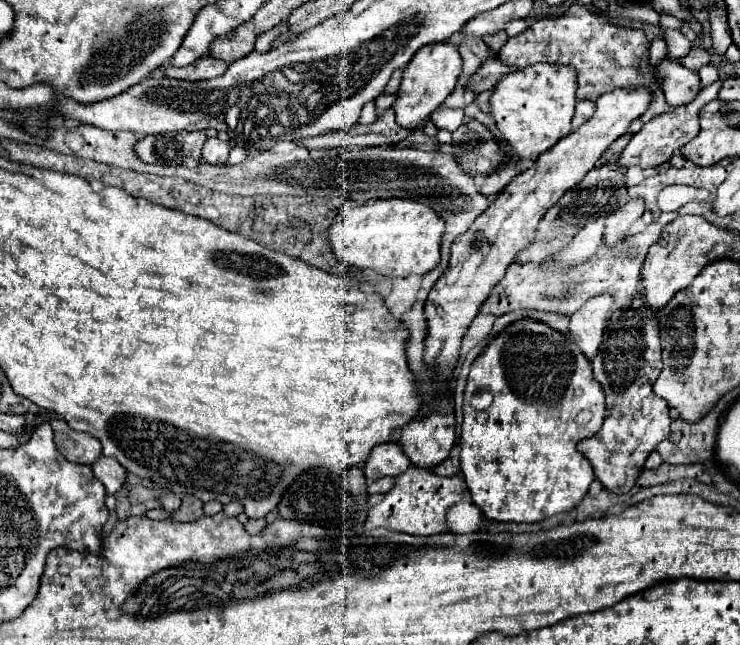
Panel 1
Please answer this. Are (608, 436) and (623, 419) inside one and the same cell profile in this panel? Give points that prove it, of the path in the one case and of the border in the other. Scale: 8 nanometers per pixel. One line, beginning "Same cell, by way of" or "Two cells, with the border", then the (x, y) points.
Same cell, by way of (608, 428), (619, 430)

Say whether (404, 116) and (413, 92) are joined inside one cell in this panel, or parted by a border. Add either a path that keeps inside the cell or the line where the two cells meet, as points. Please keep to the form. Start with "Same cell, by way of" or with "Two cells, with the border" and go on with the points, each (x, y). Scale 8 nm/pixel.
Same cell, by way of (401, 108)

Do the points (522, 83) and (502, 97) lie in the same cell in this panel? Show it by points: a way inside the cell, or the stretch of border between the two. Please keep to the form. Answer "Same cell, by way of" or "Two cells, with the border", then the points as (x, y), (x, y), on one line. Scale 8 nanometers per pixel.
Same cell, by way of (511, 89)

